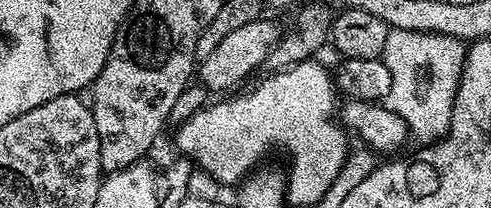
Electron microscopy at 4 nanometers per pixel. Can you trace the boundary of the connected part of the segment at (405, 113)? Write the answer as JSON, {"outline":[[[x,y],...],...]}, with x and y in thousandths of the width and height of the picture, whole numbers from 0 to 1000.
{"outline":[[[796,139],[790,154],[776,284],[800,361],[800,418],[792,418],[784,500],[790,524],[817,553],[817,572],[825,572],[831,644],[843,673],[847,659],[855,702],[898,673],[919,620],[949,279],[951,216],[933,178],[823,139]]]}

